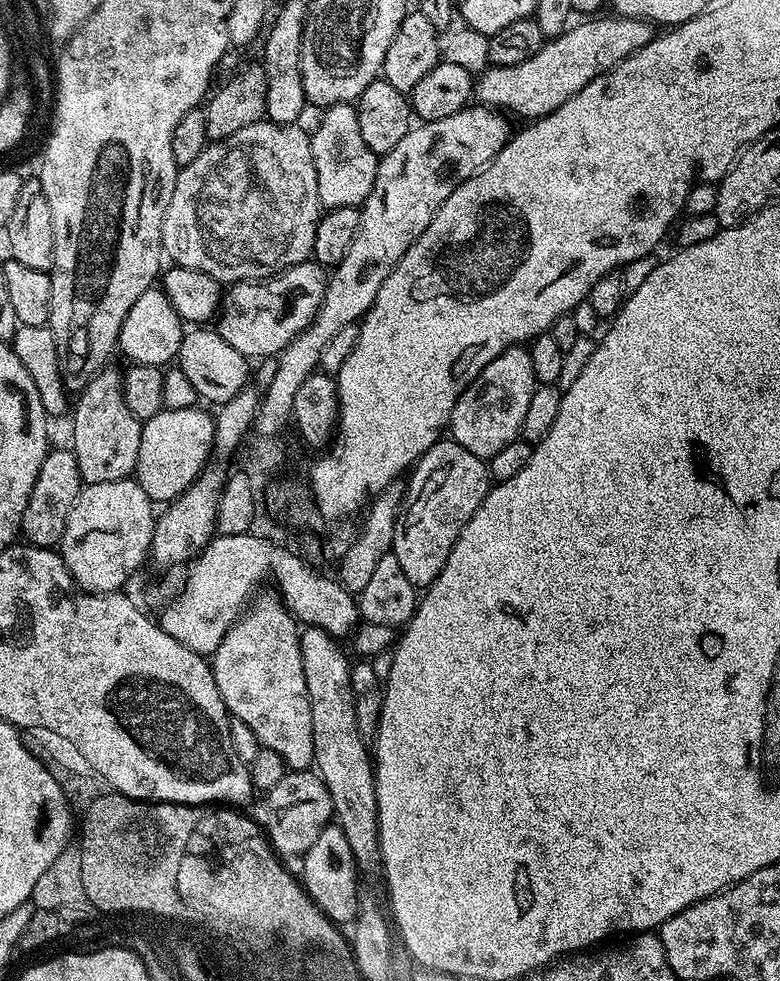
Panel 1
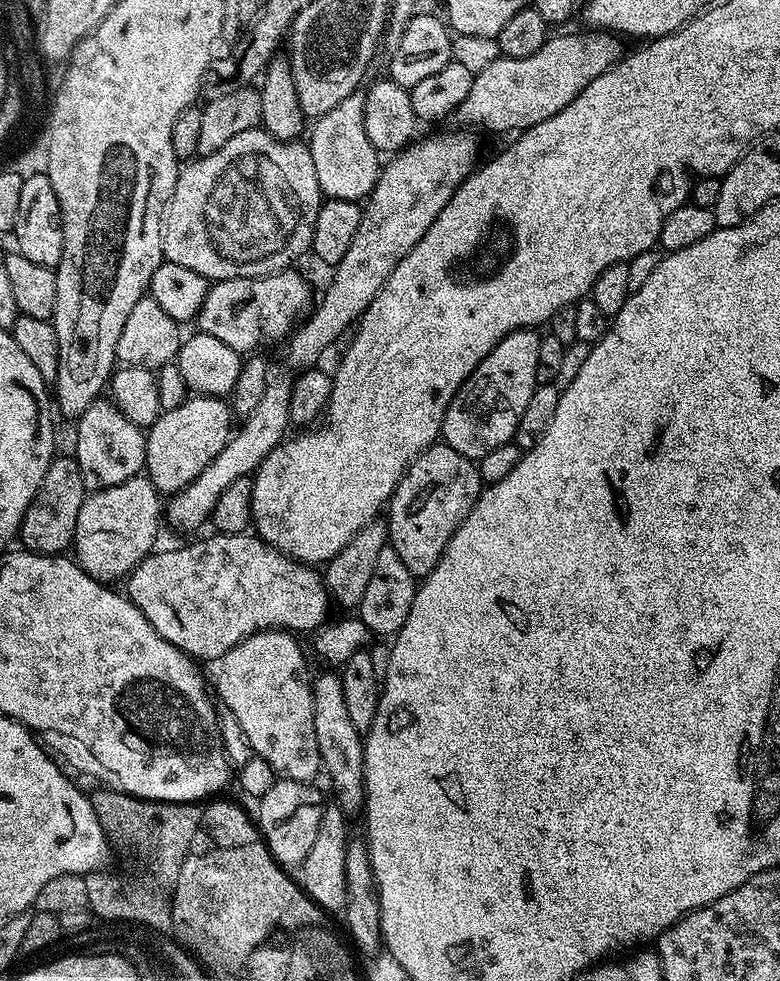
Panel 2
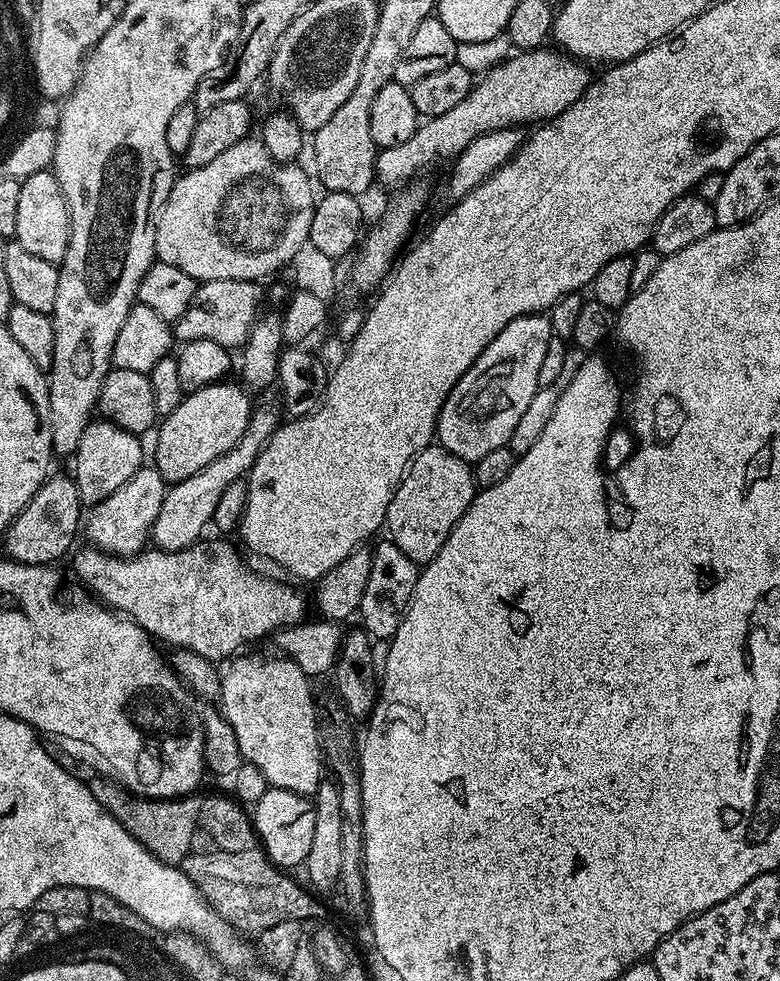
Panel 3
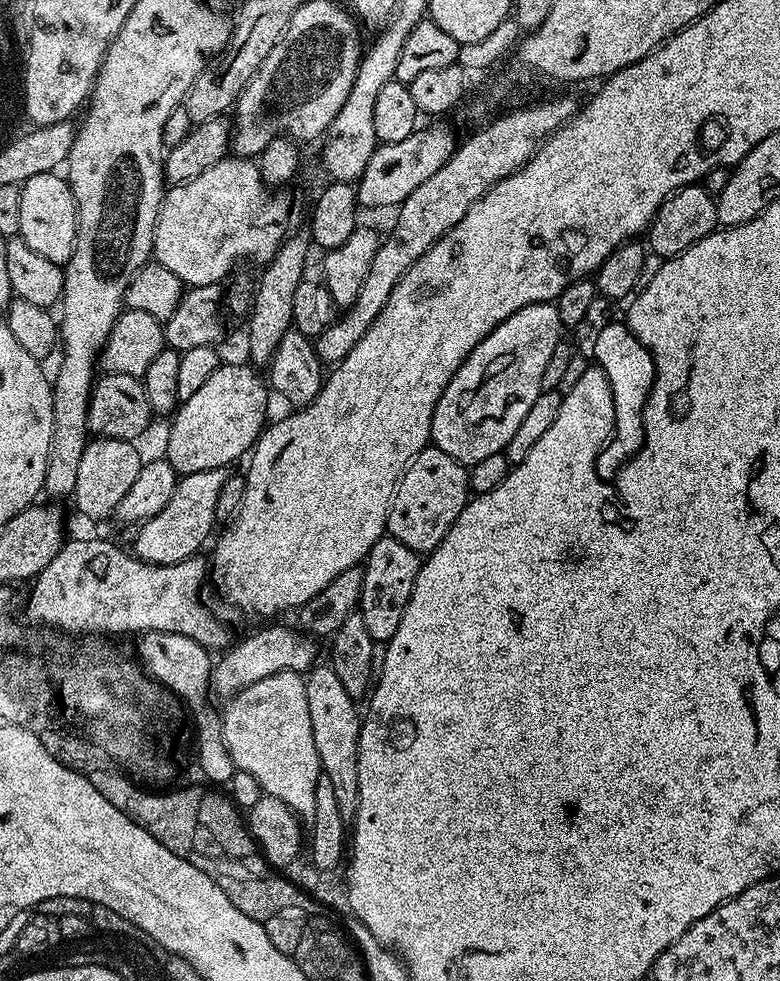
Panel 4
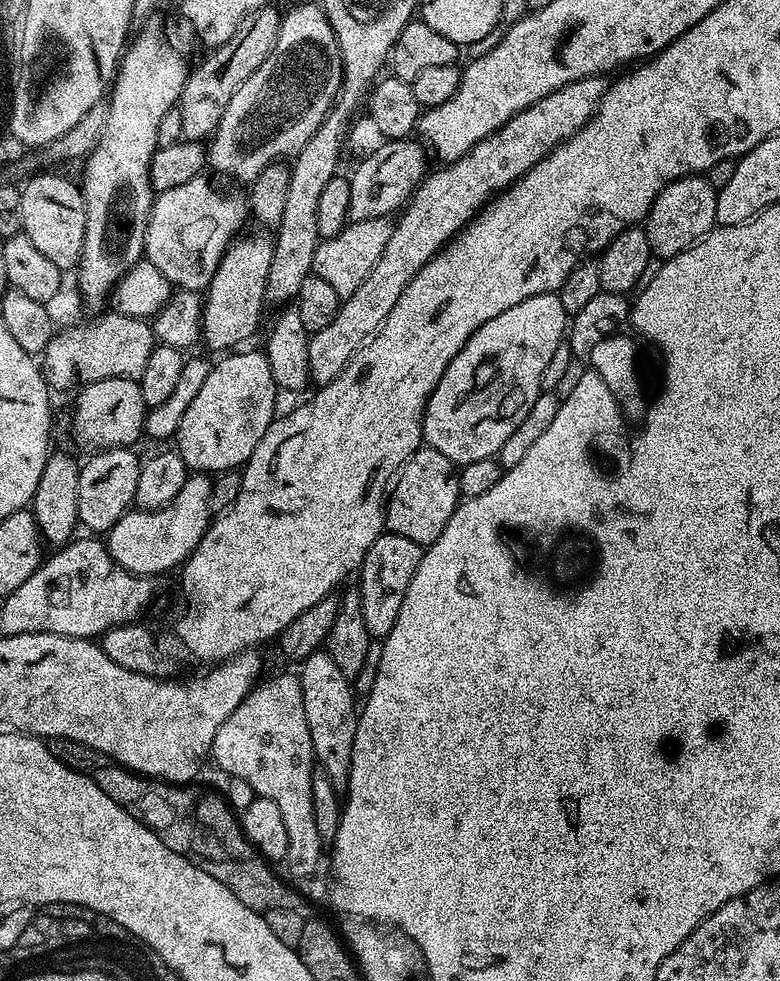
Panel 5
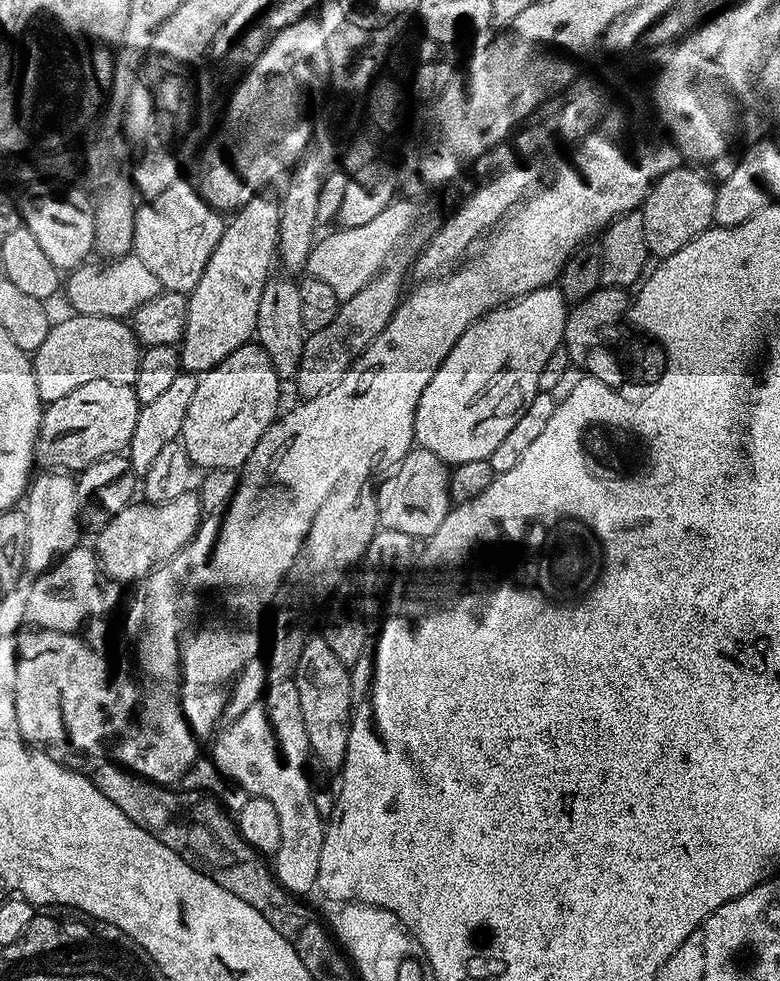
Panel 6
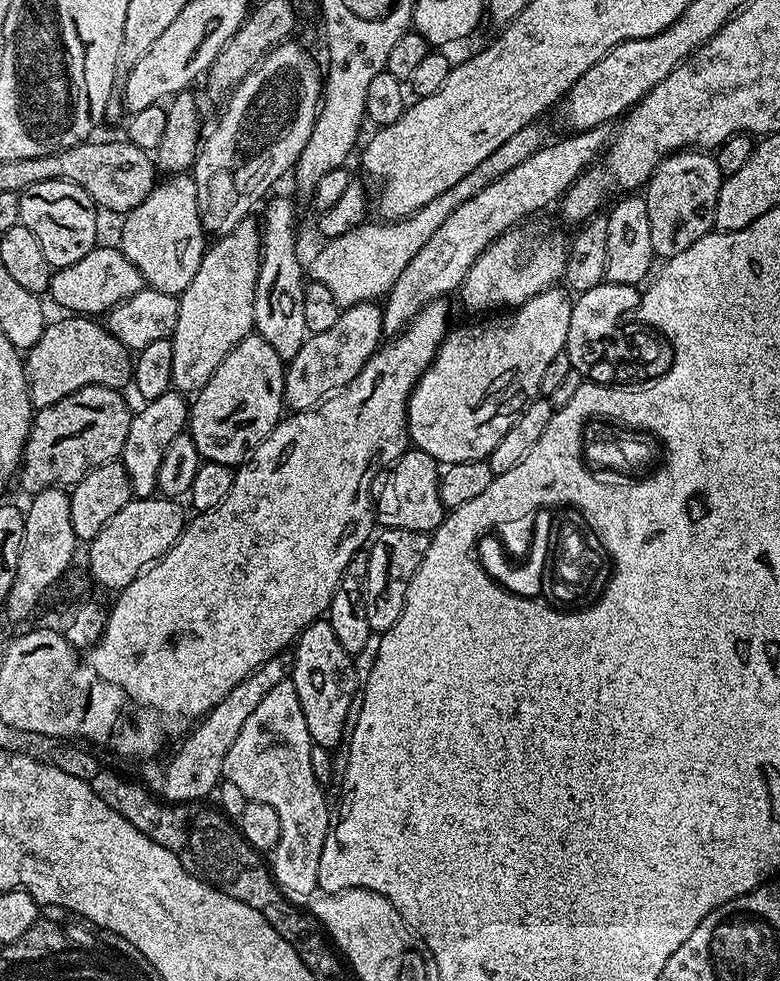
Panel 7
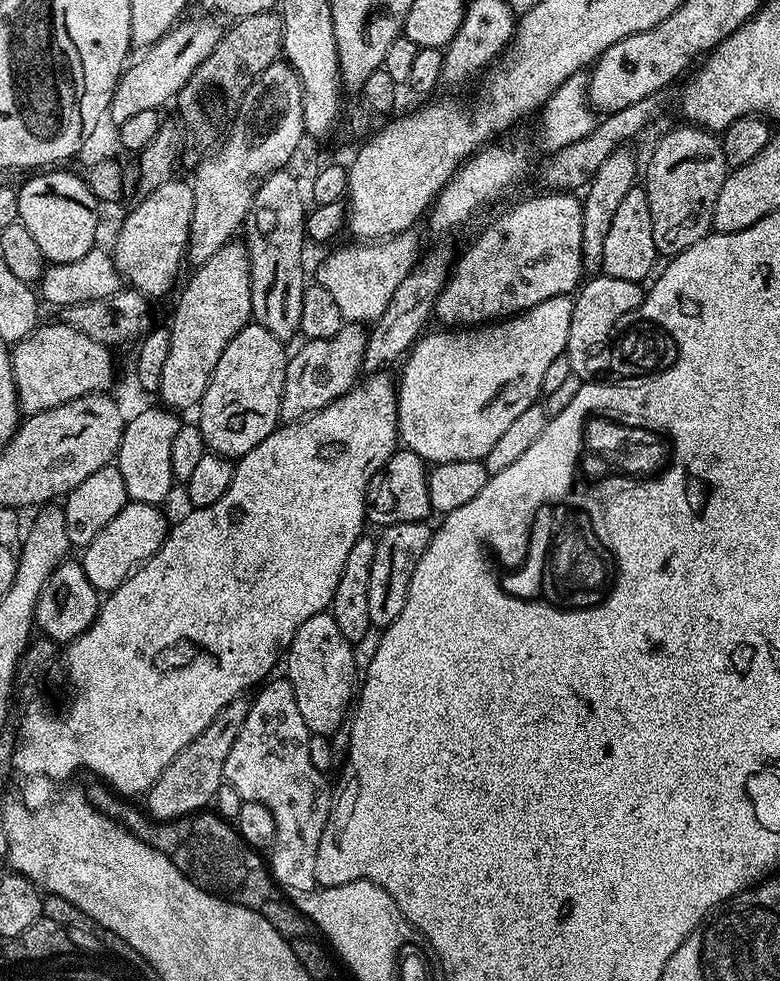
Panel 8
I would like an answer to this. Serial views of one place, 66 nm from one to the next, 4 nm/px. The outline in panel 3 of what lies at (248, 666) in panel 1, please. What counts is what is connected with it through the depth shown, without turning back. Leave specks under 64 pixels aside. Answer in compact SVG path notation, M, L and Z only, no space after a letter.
M233 659L229 668L223 669L219 702L234 730L241 757L258 766L271 787L315 797L322 782L322 753L318 711L312 701L313 681L292 660L240 659Z

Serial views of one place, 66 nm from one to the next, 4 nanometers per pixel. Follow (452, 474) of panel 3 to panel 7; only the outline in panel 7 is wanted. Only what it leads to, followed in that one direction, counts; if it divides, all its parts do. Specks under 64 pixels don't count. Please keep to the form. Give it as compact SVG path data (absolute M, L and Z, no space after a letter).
M419 450L403 452L375 489L375 523L381 529L418 530L429 534L435 532L436 527L441 524L446 515L442 498L438 498L440 470L441 465L434 458L430 458L430 454Z

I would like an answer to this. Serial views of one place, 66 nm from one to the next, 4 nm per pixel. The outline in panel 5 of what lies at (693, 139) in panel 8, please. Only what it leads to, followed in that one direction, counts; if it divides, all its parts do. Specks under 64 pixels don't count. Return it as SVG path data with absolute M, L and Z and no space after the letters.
M707 175L683 176L670 182L656 196L656 201L648 211L642 227L648 241L653 257L666 261L679 252L691 248L696 241L707 236L716 222L716 194L717 188L710 186Z

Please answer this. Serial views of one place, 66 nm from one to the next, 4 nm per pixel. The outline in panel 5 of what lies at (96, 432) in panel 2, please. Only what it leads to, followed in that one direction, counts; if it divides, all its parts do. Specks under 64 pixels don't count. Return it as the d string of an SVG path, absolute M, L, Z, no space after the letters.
M131 447L96 450L89 455L92 457L88 461L80 464L76 518L83 527L85 524L92 531L89 533L107 534L116 525L118 518L122 518L133 507L142 460L132 451Z

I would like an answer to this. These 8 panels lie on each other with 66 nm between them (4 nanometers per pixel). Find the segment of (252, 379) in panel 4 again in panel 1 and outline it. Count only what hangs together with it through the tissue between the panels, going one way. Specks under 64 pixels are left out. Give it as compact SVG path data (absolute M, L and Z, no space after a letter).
M197 406L186 410L163 408L154 418L143 421L138 442L138 462L134 479L146 490L148 497L154 502L171 502L177 500L199 478L212 456L212 443L214 442L214 426L216 421L213 413L203 412L203 407Z

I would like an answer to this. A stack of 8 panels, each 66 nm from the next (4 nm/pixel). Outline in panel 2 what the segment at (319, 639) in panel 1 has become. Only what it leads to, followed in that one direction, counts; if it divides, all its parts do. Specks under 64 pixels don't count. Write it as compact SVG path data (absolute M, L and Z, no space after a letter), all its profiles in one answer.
M324 670L320 677L311 681L312 701L315 706L315 737L325 775L334 786L334 800L346 814L359 813L364 804L364 748L361 733L354 730L342 698L342 682L332 670Z

